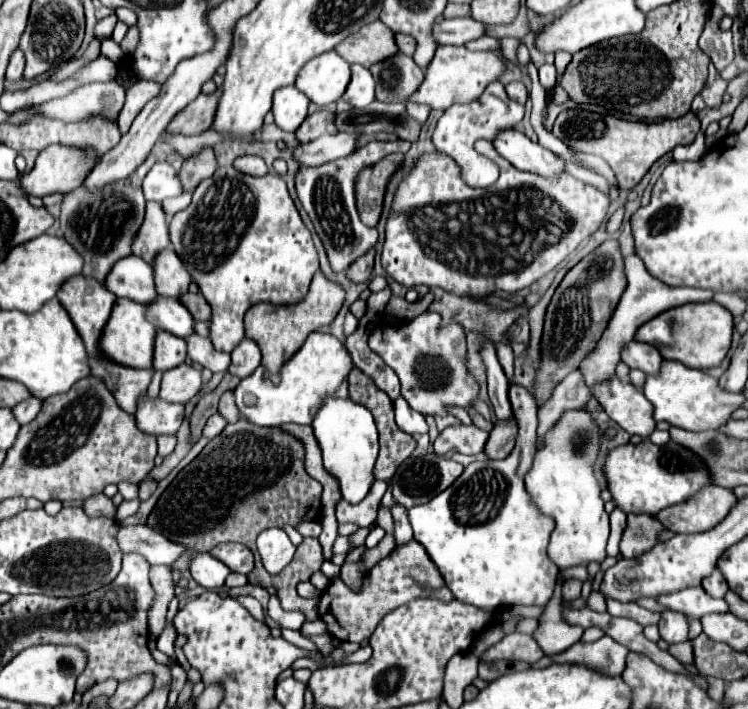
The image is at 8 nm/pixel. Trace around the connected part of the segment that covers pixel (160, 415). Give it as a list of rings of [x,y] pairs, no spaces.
[[[143,394],[143,398],[139,398],[139,410],[135,412],[135,418],[139,430],[147,434],[177,434],[185,418],[185,406],[163,402],[161,398],[149,398],[147,394]]]

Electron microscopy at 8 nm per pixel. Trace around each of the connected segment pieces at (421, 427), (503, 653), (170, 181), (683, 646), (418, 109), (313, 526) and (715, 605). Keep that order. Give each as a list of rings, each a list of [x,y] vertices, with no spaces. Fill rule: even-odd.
[[[397,398],[397,400],[393,400],[393,412],[395,412],[395,422],[397,422],[397,426],[403,430],[403,432],[407,432],[407,434],[415,434],[415,432],[427,432],[427,422],[425,422],[425,418],[419,414],[419,412],[415,412],[415,410],[411,410],[411,406],[407,406],[407,402],[405,402],[405,398]]]
[[[507,634],[503,636],[501,642],[493,644],[491,648],[485,650],[483,660],[493,662],[493,660],[523,660],[523,662],[537,662],[543,658],[543,650],[537,646],[537,642],[529,634]]]
[[[157,162],[143,180],[145,200],[163,202],[167,198],[175,198],[181,194],[181,180],[177,170],[167,162]]]
[[[690,640],[669,646],[667,650],[680,663],[692,664],[694,662],[693,646]]]
[[[407,102],[407,112],[409,112],[417,122],[423,124],[423,122],[427,120],[431,108],[429,108],[429,106],[423,106],[423,104],[417,104],[417,102]]]
[[[301,522],[299,526],[295,526],[295,530],[297,530],[301,536],[317,538],[317,536],[321,534],[321,524],[319,524],[319,522]]]
[[[701,586],[685,588],[681,592],[673,592],[667,596],[659,596],[657,600],[665,604],[667,608],[689,614],[693,618],[703,618],[703,614],[711,614],[711,612],[729,612],[729,606],[725,600],[711,598]]]

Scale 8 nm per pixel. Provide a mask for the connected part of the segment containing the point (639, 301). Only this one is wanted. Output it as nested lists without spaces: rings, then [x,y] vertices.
[[[631,254],[631,256],[625,256],[625,276],[627,276],[627,290],[625,294],[621,296],[621,302],[613,314],[613,318],[609,320],[609,326],[607,330],[603,332],[601,340],[597,342],[595,350],[591,354],[587,354],[583,358],[583,362],[579,364],[579,372],[583,374],[583,382],[587,382],[587,388],[593,392],[593,388],[599,384],[599,382],[609,382],[611,376],[615,374],[615,368],[617,364],[621,362],[621,352],[623,352],[623,346],[627,346],[627,342],[633,340],[637,328],[655,318],[657,314],[669,310],[669,308],[675,308],[675,306],[681,306],[685,302],[707,302],[713,298],[713,292],[711,290],[701,290],[701,288],[673,288],[673,286],[667,286],[663,284],[661,280],[653,278],[645,264],[641,262],[641,258],[637,254]]]

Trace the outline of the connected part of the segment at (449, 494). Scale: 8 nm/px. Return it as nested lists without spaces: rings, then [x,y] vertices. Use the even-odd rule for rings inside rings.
[[[513,384],[509,388],[509,400],[519,426],[517,444],[513,452],[503,460],[479,460],[469,464],[465,472],[447,490],[431,498],[427,504],[413,506],[409,510],[413,538],[425,546],[427,554],[437,564],[453,596],[459,602],[473,604],[485,612],[491,612],[497,606],[515,606],[515,604],[545,606],[545,602],[549,602],[553,594],[559,574],[559,568],[555,568],[555,564],[547,556],[547,544],[555,528],[555,520],[543,516],[539,510],[531,506],[523,486],[523,476],[531,468],[531,458],[535,454],[537,404],[531,398],[531,394],[519,384]]]

